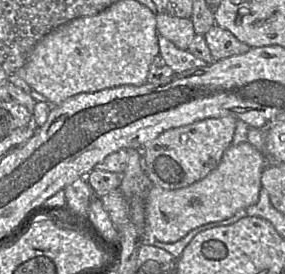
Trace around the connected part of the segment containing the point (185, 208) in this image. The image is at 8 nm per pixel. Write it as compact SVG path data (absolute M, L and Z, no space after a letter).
M246 141L238 145L231 144L218 166L206 177L189 186L165 189L151 185L146 199L148 236L161 242L173 243L201 225L225 220L239 210L256 204L262 189L262 172L267 165L266 154Z

